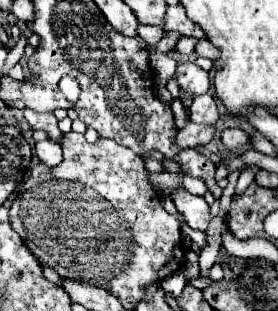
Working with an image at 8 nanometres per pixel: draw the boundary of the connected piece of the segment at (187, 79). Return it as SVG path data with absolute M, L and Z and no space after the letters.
M180 63L176 67L174 79L178 81L180 89L190 91L192 95L202 95L202 93L208 93L208 89L210 89L208 71L200 69L196 63Z

